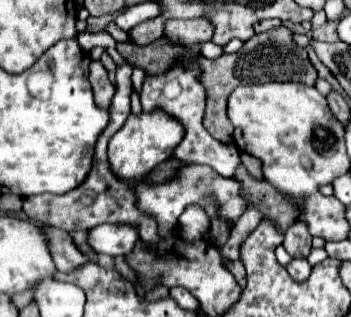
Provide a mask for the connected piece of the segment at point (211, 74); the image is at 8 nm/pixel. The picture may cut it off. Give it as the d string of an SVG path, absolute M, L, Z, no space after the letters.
M280 25L278 29L270 29L270 31L264 31L264 33L250 37L238 53L222 55L214 61L202 59L200 63L204 67L202 83L208 91L204 127L222 143L228 143L232 139L232 123L226 115L226 101L228 101L228 95L232 93L232 89L236 89L242 83L248 83L248 81L258 81L258 83L302 81L306 85L314 85L316 79L318 79L318 73L312 67L312 63L306 55L306 49L298 47L294 43L294 31L284 27L284 25Z

